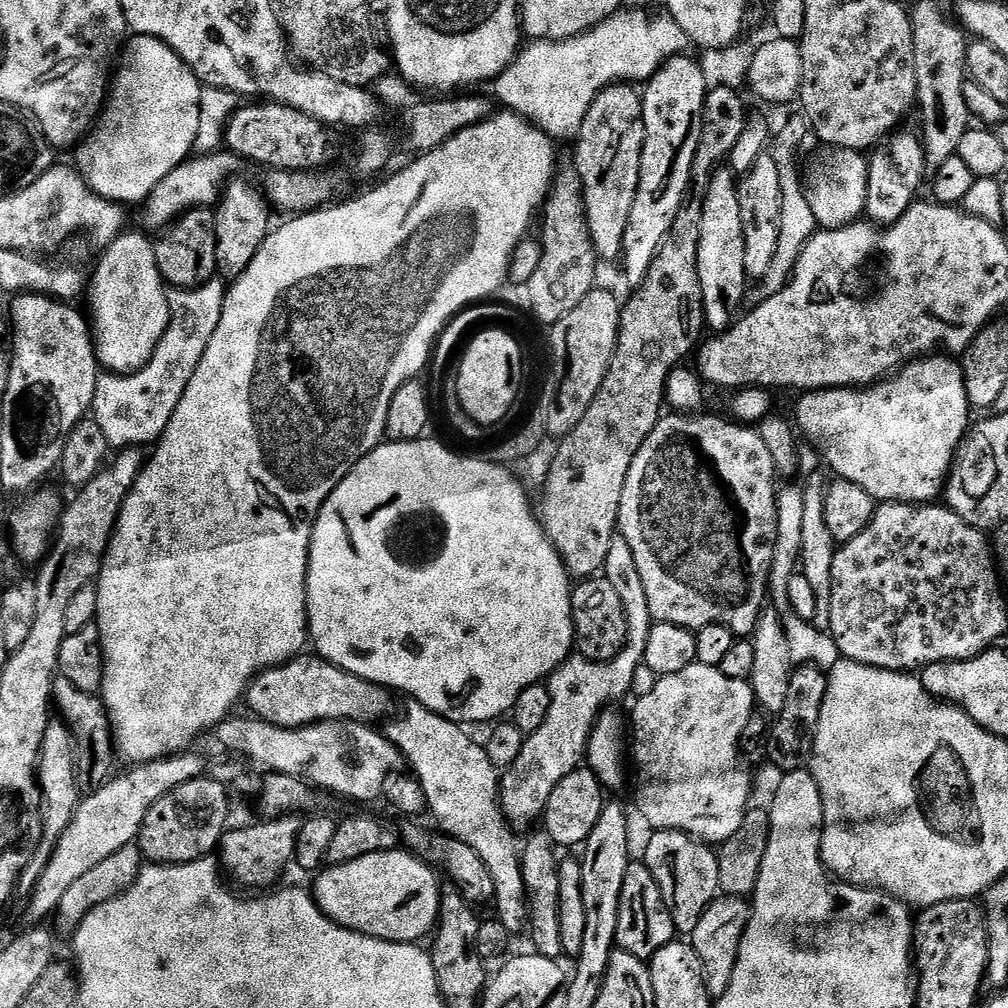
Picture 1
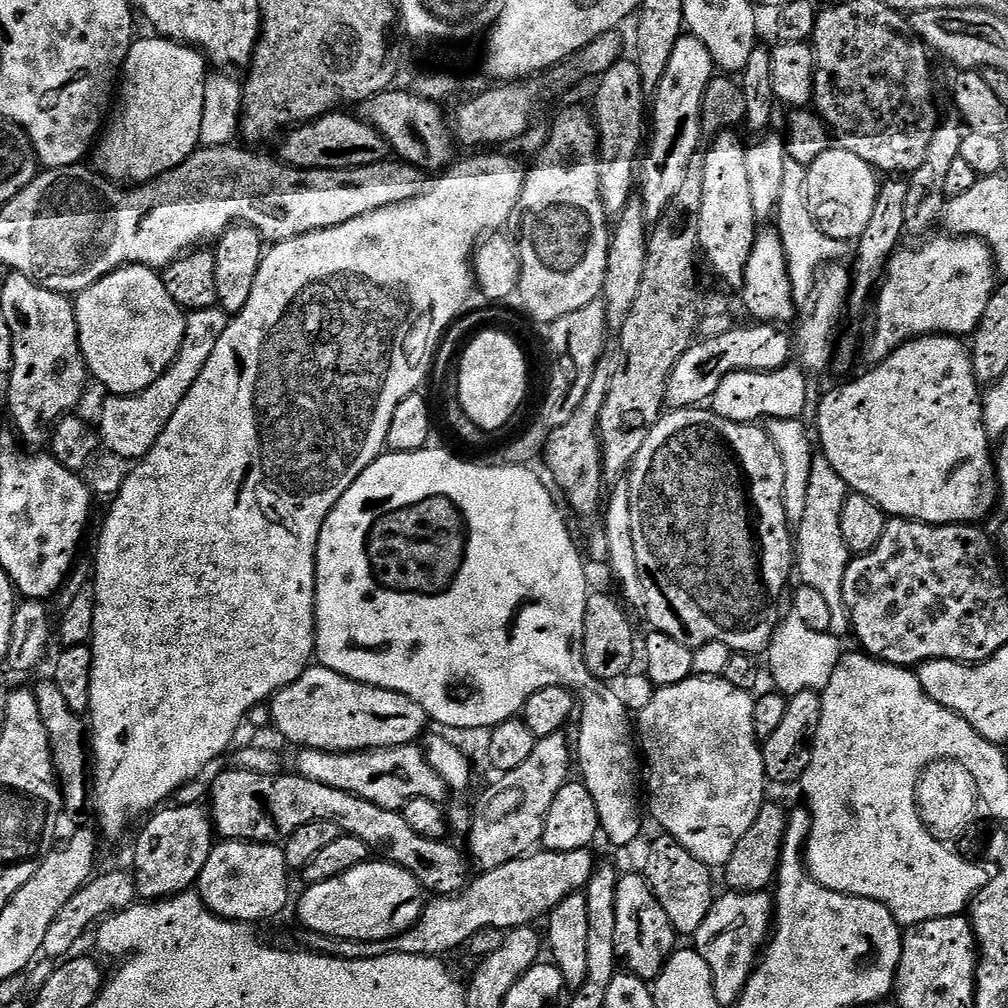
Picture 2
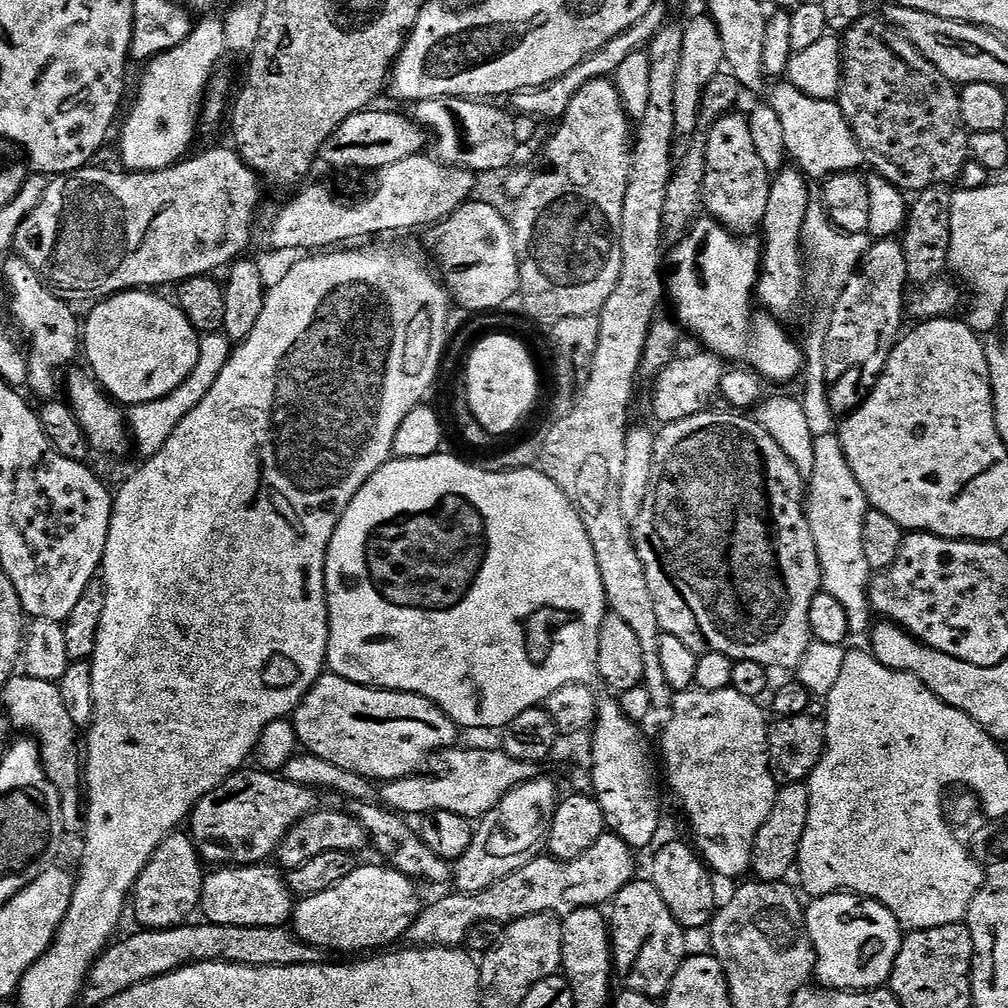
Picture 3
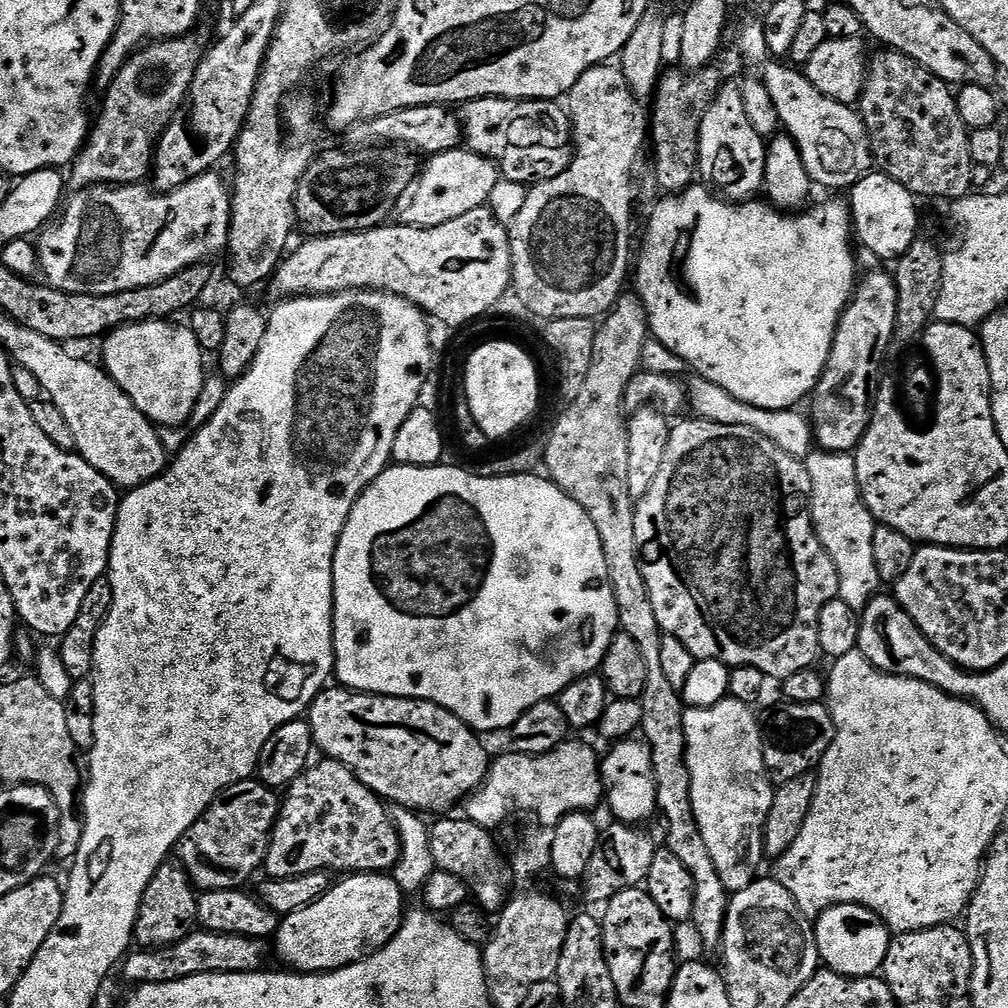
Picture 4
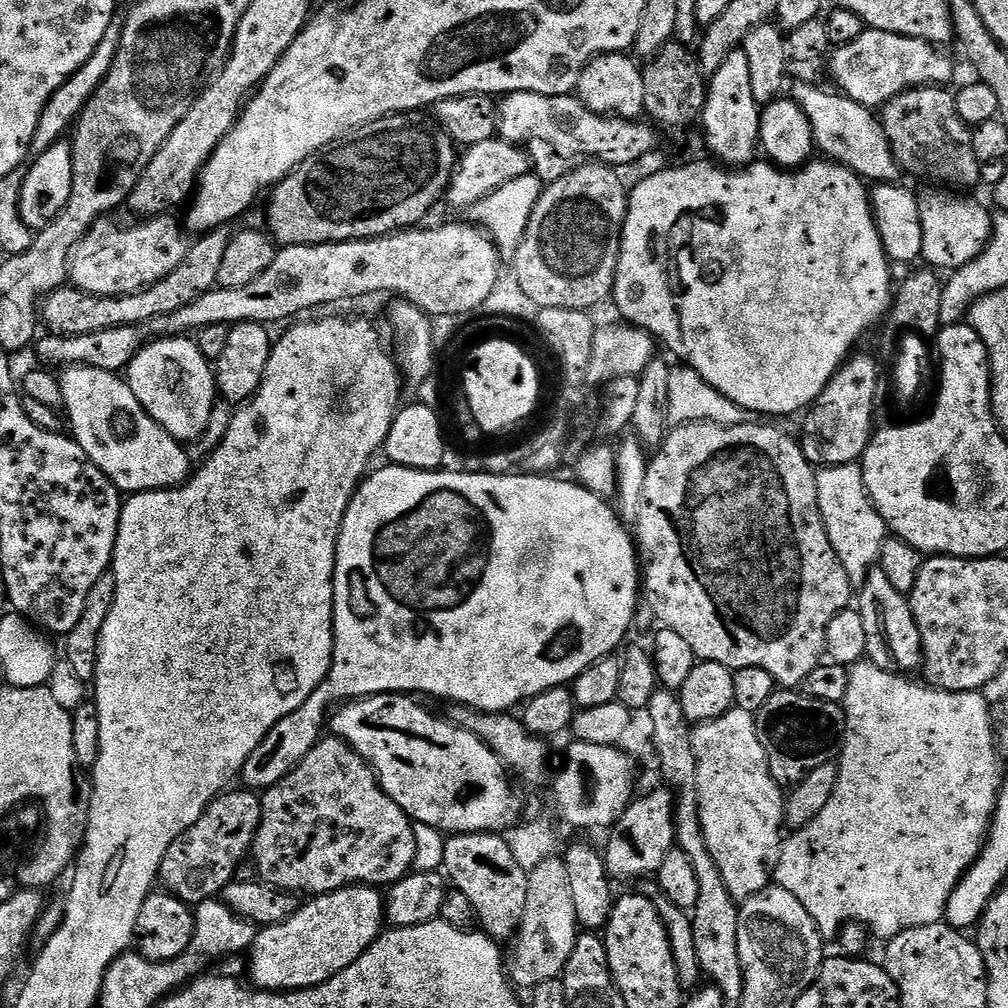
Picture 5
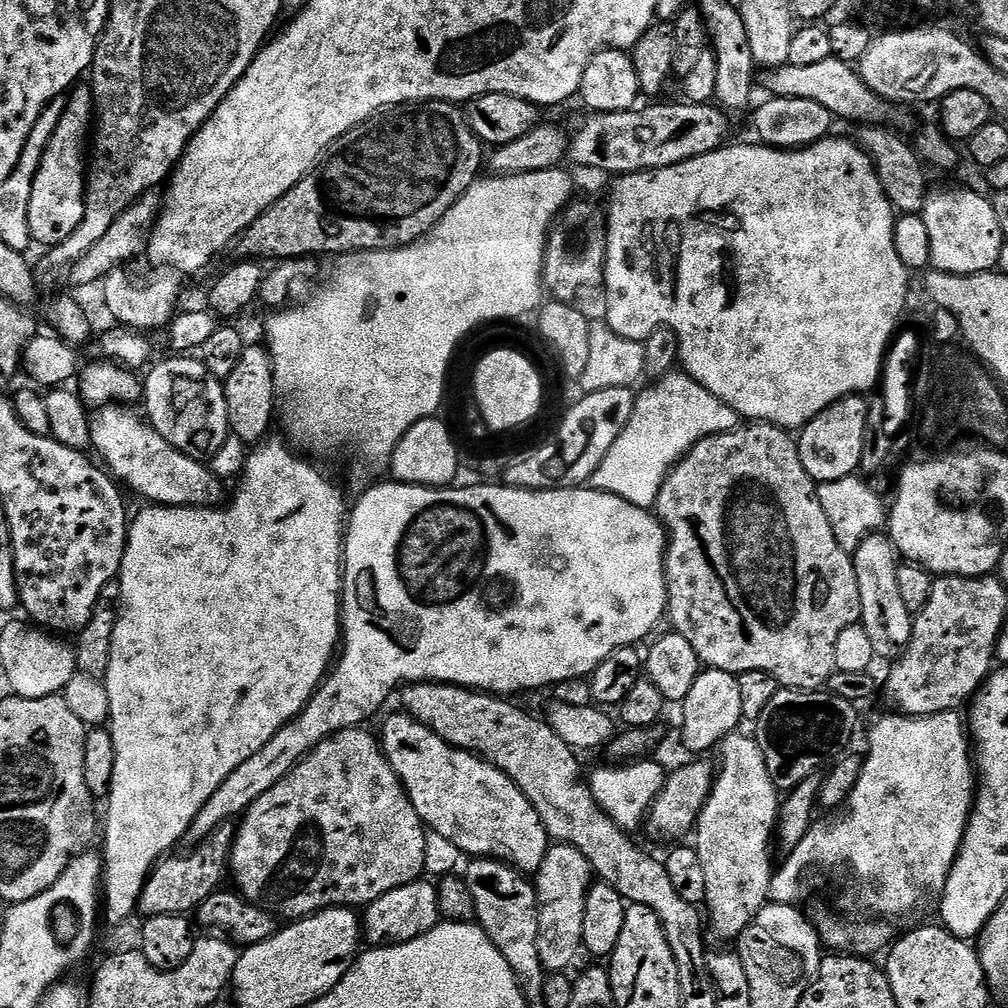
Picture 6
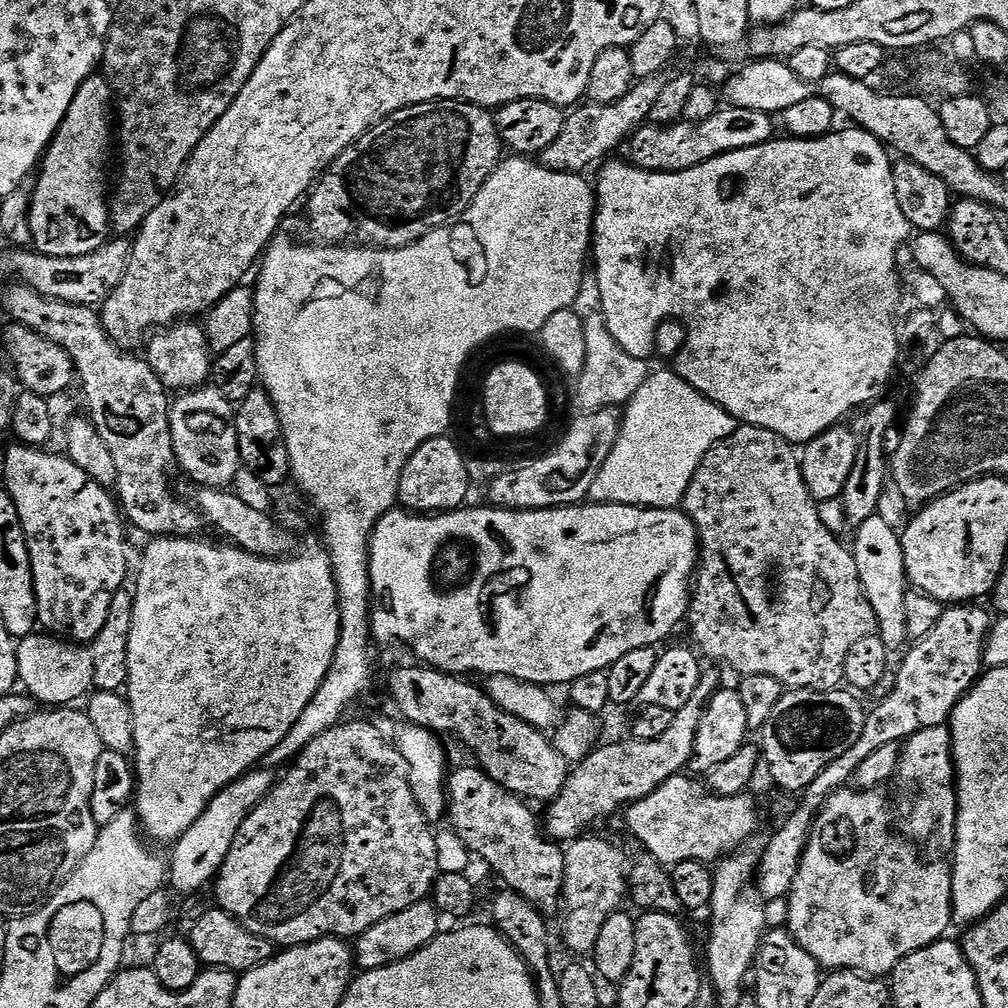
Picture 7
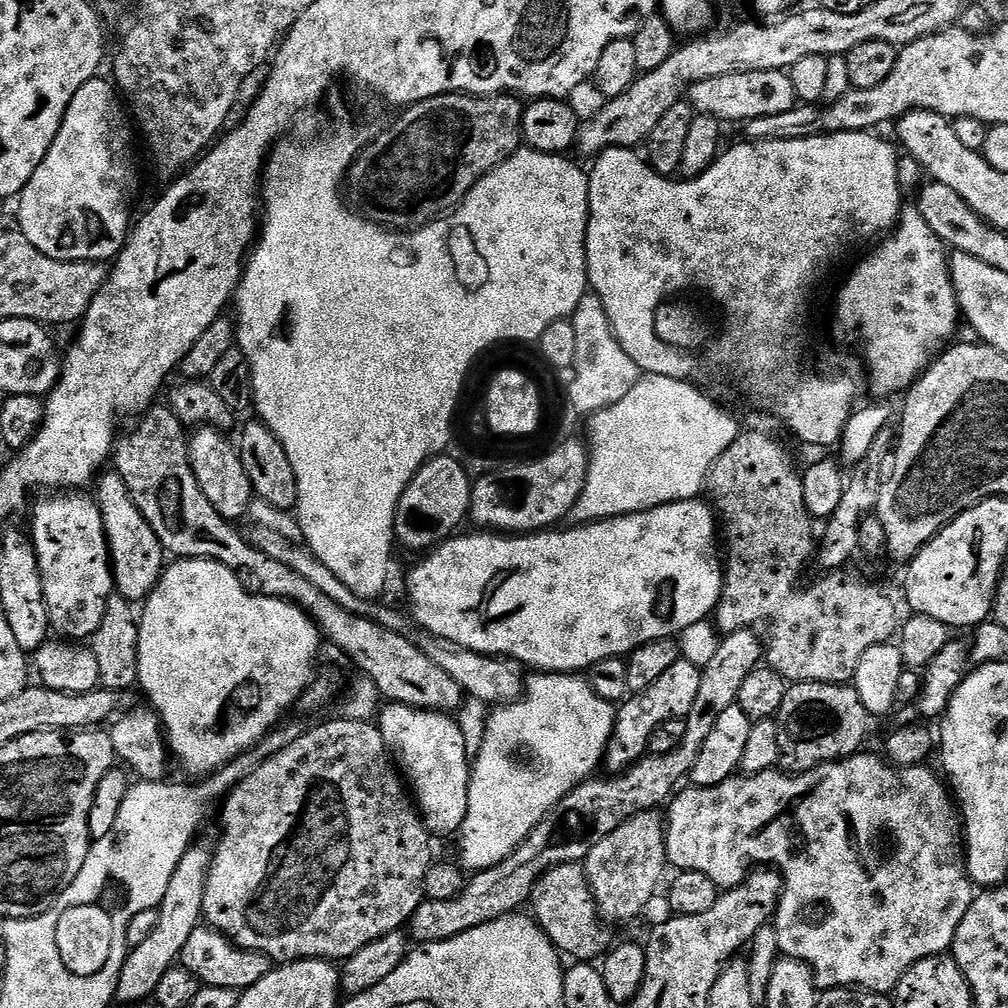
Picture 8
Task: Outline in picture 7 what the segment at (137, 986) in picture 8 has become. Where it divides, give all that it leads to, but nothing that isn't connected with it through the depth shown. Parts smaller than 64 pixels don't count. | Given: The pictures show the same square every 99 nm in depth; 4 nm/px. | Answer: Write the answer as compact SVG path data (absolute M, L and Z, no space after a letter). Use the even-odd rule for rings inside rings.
M260 766L255 770L239 776L233 784L227 784L211 802L206 810L186 831L171 845L172 864L170 860L171 891L200 892L211 885L220 875L220 868L226 862L226 854L230 854L230 846L242 830L242 822L261 802L268 797L274 783L274 776L269 769Z

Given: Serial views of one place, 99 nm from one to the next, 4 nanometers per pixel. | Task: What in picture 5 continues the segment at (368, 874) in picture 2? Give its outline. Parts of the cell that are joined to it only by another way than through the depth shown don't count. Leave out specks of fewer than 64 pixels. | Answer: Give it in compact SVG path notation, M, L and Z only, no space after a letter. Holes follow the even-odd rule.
M357 886L355 888L343 888L342 891L328 892L325 896L318 896L309 899L307 902L301 903L290 919L281 924L275 924L270 928L266 928L256 933L256 943L250 949L250 957L252 956L252 980L251 983L257 989L266 992L299 992L304 988L317 988L320 984L327 984L333 980L339 972L344 972L354 962L358 962L358 958L362 958L362 954L366 954L366 950L372 943L379 938L382 929L386 924L386 900L383 895L380 896L375 887L372 886Z

